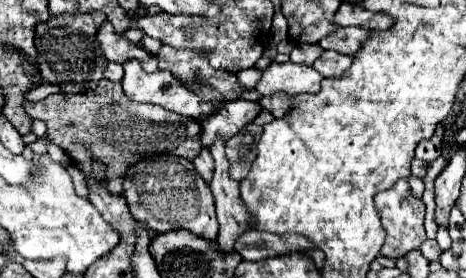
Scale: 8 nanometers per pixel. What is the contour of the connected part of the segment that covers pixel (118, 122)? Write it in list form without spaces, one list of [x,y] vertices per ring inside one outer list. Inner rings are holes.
[[[104,78],[96,88],[90,88],[84,94],[52,94],[40,102],[28,102],[24,108],[32,118],[46,122],[46,138],[60,146],[84,176],[92,174],[92,160],[96,160],[104,166],[108,182],[122,178],[128,164],[138,162],[142,156],[156,152],[194,160],[202,150],[200,124],[194,118],[174,114],[160,106],[132,102],[124,96],[118,82]]]

